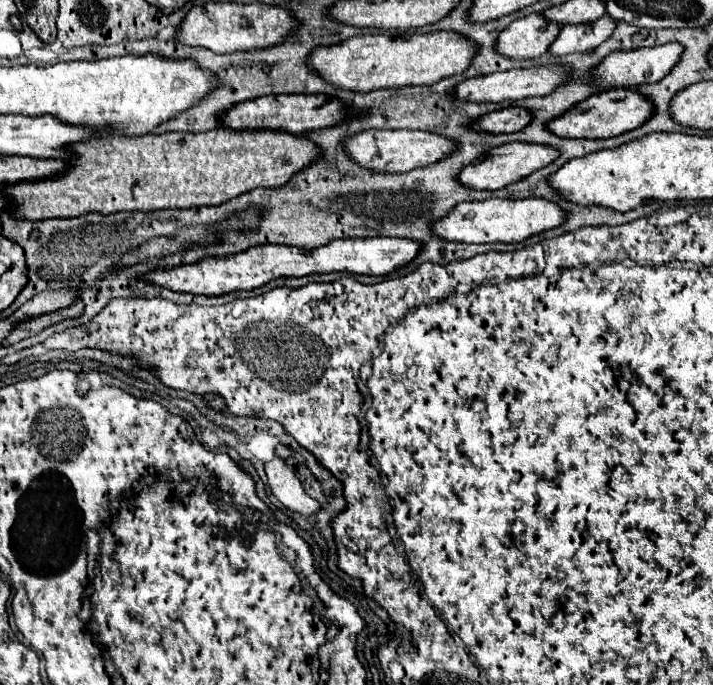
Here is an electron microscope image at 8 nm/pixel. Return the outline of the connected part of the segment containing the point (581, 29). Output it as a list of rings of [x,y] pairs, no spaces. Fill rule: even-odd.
[[[608,15],[600,17],[594,23],[586,23],[586,25],[566,25],[564,29],[560,29],[556,41],[550,45],[548,53],[552,55],[568,55],[568,53],[584,53],[584,51],[592,51],[594,47],[598,47],[600,43],[604,43],[610,33],[614,31],[616,21]]]

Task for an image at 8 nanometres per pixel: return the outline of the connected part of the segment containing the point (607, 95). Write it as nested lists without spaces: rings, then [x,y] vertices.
[[[606,89],[590,95],[586,101],[570,107],[562,117],[556,117],[546,123],[546,129],[558,137],[576,137],[576,139],[606,139],[640,127],[652,113],[652,105],[646,97],[632,89]]]

